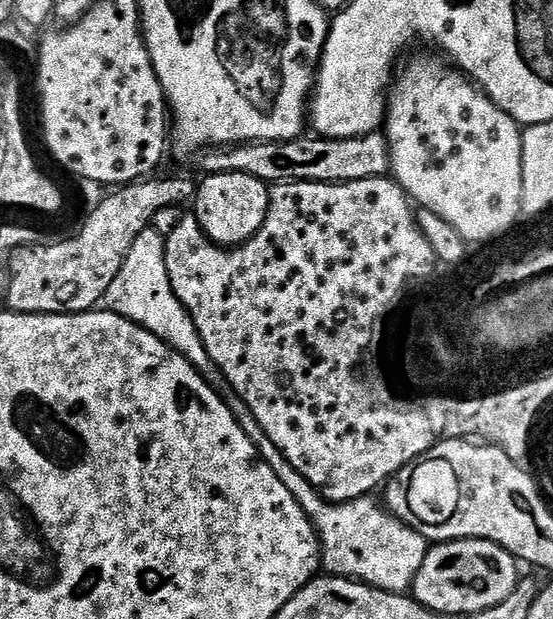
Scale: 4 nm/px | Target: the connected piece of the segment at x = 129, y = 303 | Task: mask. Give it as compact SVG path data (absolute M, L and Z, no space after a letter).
M153 227L140 231L136 235L136 243L128 251L116 279L104 291L100 302L101 308L107 313L115 313L132 323L136 323L141 329L148 330L152 335L156 335L165 345L174 348L174 352L179 353L184 359L188 359L198 369L198 374L213 387L216 395L232 411L232 415L240 423L244 435L252 439L252 447L276 471L276 479L292 491L292 499L300 503L300 507L308 515L308 519L314 524L314 529L318 533L318 541L322 544L322 564L321 568L332 577L348 577L352 581L363 581L366 585L371 585L377 589L383 589L389 593L406 593L413 586L416 575L420 571L420 563L424 563L428 542L424 535L412 531L400 519L396 519L390 514L389 509L381 500L377 501L377 496L361 497L351 501L326 501L284 459L280 447L264 435L264 427L256 423L256 415L248 411L244 399L236 395L236 391L224 379L224 375L212 363L200 335L196 331L196 323L192 315L176 299L176 291L172 291L172 283L168 279L168 263L166 262L166 238L158 233Z

